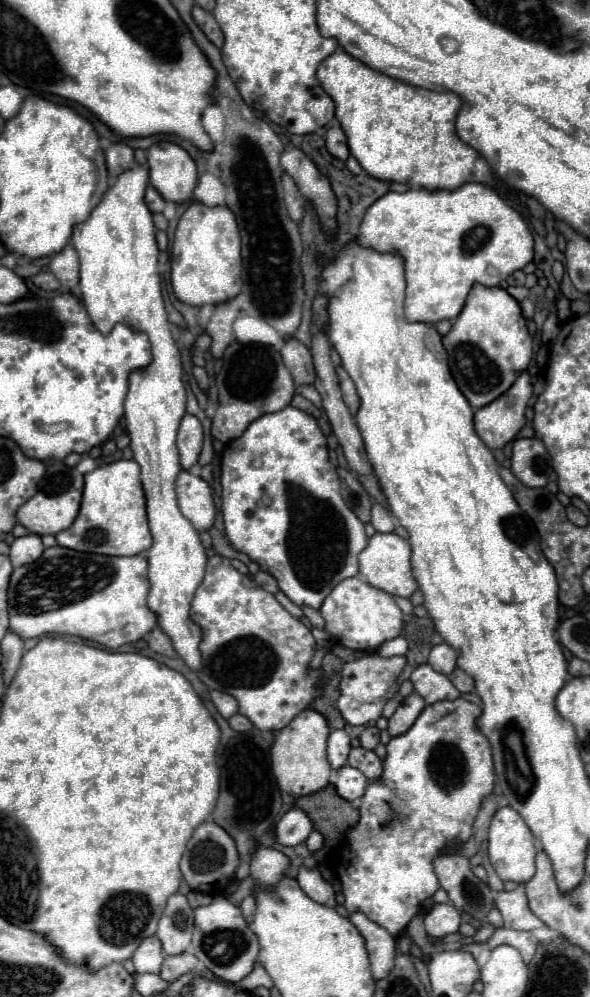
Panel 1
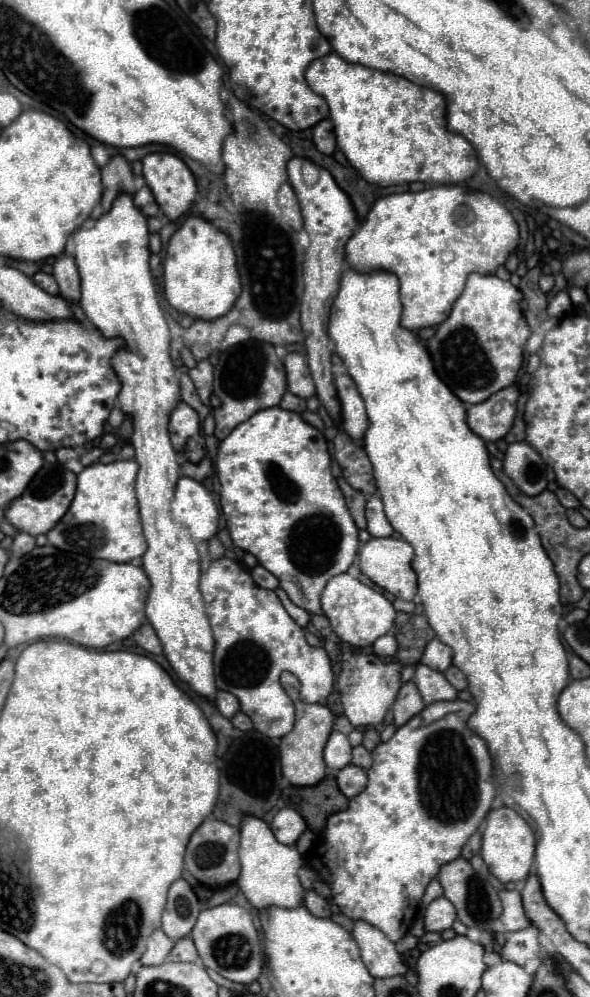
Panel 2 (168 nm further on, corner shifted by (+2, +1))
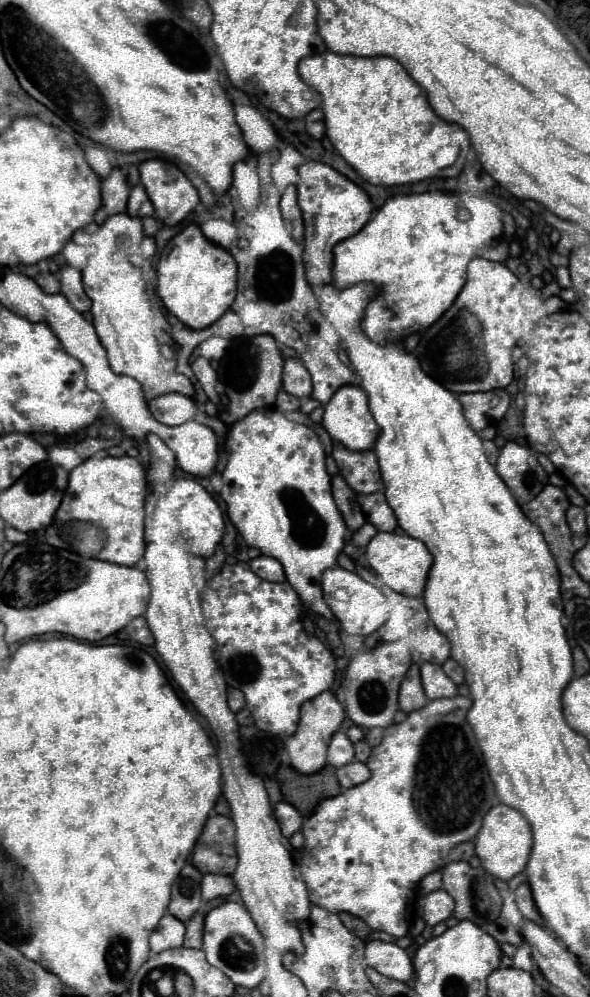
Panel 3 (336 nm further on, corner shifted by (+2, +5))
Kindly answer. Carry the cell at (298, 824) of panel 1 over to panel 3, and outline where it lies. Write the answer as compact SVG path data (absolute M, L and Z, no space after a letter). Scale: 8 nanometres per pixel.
M280 801L274 809L274 817L276 821L280 823L280 829L282 829L282 835L284 837L292 837L296 831L302 829L302 815L298 813L298 809L286 801Z

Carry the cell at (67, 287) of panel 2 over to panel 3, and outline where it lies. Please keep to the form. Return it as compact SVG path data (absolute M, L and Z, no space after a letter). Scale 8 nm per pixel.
M64 265L58 273L60 277L60 285L62 285L62 295L70 301L70 305L76 311L88 311L90 309L90 299L86 297L84 289L82 289L82 275L78 269L74 269L72 265Z

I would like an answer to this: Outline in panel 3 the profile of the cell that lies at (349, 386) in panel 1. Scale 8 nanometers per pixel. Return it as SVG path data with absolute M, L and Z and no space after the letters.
M342 385L334 393L326 405L322 425L332 439L350 447L350 451L372 449L378 437L378 423L374 423L366 393L358 385Z

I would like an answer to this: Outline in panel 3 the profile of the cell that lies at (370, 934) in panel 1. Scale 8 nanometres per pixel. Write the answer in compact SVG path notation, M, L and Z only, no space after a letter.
M380 939L366 941L364 947L364 963L384 977L398 979L398 981L408 981L414 974L412 959L404 949L400 949L394 943L386 943Z

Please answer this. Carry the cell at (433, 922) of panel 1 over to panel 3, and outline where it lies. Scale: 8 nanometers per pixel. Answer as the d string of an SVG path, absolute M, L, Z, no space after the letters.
M440 889L440 891L434 891L426 897L420 897L416 908L422 919L434 927L452 915L454 899L444 889Z

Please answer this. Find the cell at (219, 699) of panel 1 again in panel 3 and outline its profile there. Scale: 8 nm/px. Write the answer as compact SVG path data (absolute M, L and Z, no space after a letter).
M228 689L228 707L234 711L234 713L238 713L242 707L244 707L244 695L242 695L242 691L238 691L238 689Z

